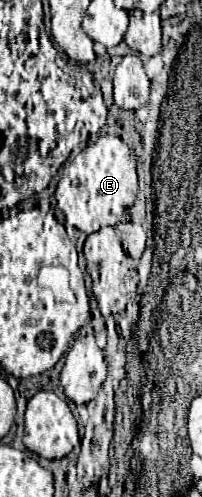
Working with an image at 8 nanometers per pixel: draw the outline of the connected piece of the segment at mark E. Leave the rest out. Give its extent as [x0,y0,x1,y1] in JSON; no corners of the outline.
[55,134,137,234]

